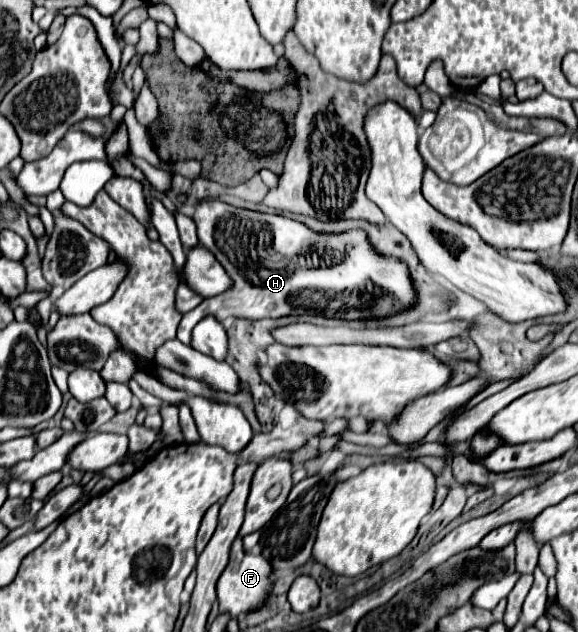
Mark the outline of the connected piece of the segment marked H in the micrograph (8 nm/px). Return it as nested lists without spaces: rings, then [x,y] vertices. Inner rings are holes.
[[[203,200],[203,202],[199,202],[195,206],[195,212],[193,212],[191,218],[197,224],[197,236],[199,236],[199,240],[203,240],[203,246],[213,252],[213,256],[223,264],[223,268],[231,274],[231,278],[235,282],[233,288],[227,294],[223,294],[223,320],[227,316],[259,320],[259,318],[281,318],[281,316],[301,316],[301,314],[321,314],[321,316],[339,318],[339,320],[383,320],[383,318],[389,318],[389,316],[393,316],[393,314],[397,314],[401,310],[413,308],[417,304],[417,290],[413,286],[413,278],[409,274],[407,264],[401,258],[385,256],[385,254],[375,252],[375,248],[371,246],[371,242],[367,240],[363,230],[351,228],[351,230],[341,232],[341,234],[319,234],[319,232],[313,232],[311,228],[307,228],[303,222],[297,222],[293,218],[285,218],[285,216],[279,216],[279,214],[263,214],[263,212],[247,210],[247,208],[237,208],[237,206],[225,204],[221,200]],[[311,248],[321,252],[317,256],[317,264],[311,262]]]

